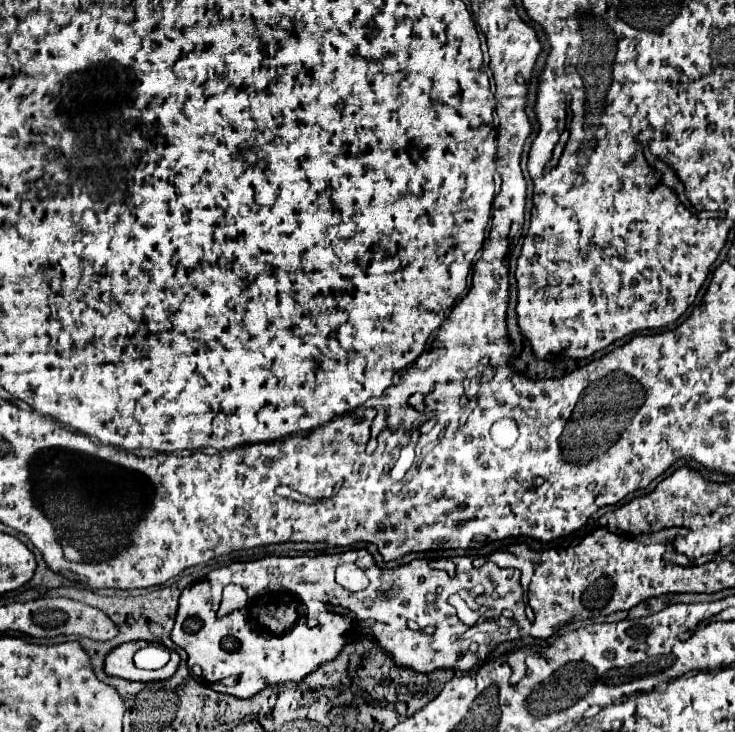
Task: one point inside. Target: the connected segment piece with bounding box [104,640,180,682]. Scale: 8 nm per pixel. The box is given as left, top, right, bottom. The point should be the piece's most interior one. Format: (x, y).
(119, 663)

